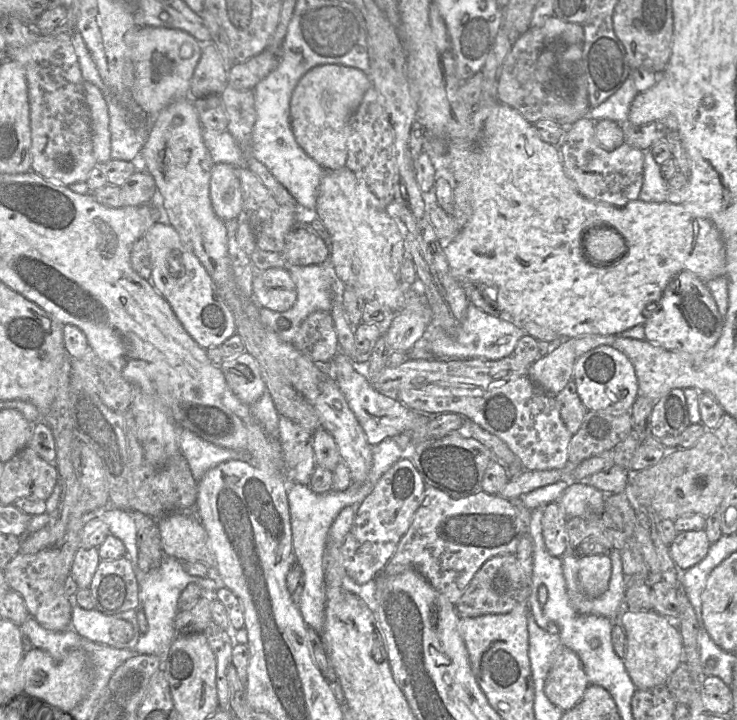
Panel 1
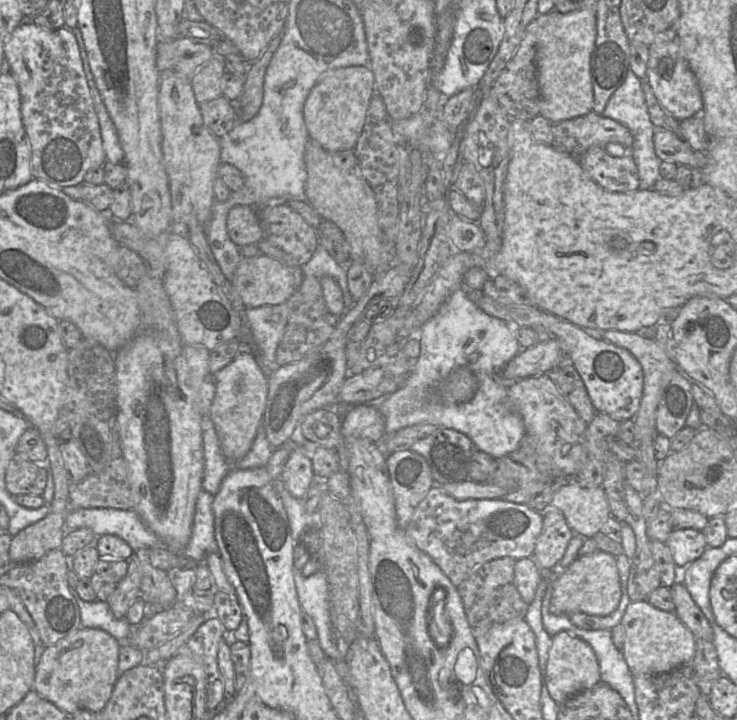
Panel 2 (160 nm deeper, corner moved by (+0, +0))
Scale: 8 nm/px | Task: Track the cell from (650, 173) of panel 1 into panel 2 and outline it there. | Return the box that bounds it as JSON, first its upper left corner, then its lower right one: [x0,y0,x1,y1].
[602,61,662,189]

